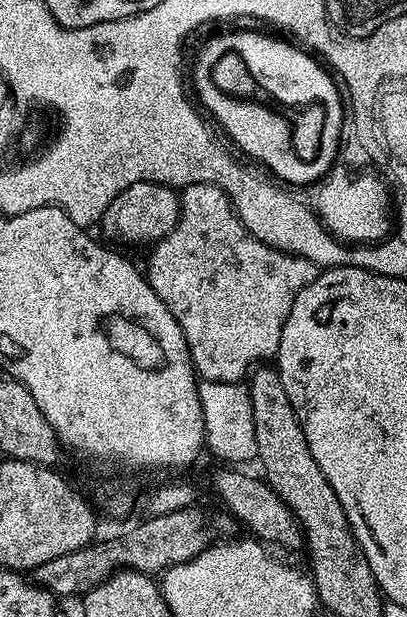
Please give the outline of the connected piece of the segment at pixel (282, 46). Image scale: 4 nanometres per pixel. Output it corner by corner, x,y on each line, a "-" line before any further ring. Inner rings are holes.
233,30
230,34
217,34
214,38
202,41
199,49
202,52
223,52
223,50
227,50
227,48
237,48
239,52
243,52
247,64
253,66
251,70
255,72
257,78
263,80
263,84
265,84
267,88
277,88
277,64
283,64
283,98
285,98
285,102
289,102
289,104
299,104
299,106
303,104
305,108
309,106
309,108
307,108
307,110
309,110
309,114
307,114
309,120
305,118
305,112
307,112
307,110
301,110
301,108
295,108
295,114
297,114
297,116
289,116
289,118
287,118
287,116
279,116
279,112
275,112
275,114
269,112
271,116
267,116
267,114
263,114
263,112
253,112
253,110
249,110
249,100
241,98
243,94
237,96
237,90
229,90
229,86
225,86
225,82
229,82
229,80
225,80
225,78
217,80
215,76
203,76
203,74
201,74
201,66
196,61
194,61
191,66
191,80
197,85
197,94
201,97
202,102
200,102
200,105
202,107
205,105
206,108
213,113
214,120
229,133
230,140
233,141
243,153
250,154
255,161
269,169
271,173
281,174
282,180
280,179
280,181
282,183
294,182
294,187
300,188
310,182
316,182
318,179
315,176
311,176
311,168
305,168
305,166
303,166
301,162
297,162
297,160
311,160
311,158
315,158
315,154
317,154
319,138
321,138
321,120
323,120
321,114
319,114
321,108
323,108
323,110
325,110
325,108
331,108
333,118
343,118
343,94
339,89
338,83
335,81
334,75
330,73
312,53
306,52
300,45
294,44
292,41
289,42
284,42
281,38
272,38
269,34
260,34
257,30
-
285,78
299,78
299,80
297,80
299,96
293,96
293,98
287,98
287,96
285,96
-
253,114
255,114
255,116
259,116
259,114
261,114
261,116
267,116
267,124
263,124
263,126
257,126
257,124
255,124
255,126
253,126
253,124
243,124
243,134
241,134
239,118
241,118
241,122
253,122
253,120
249,118
249,116
253,116
-
295,126
309,126
309,132
307,132
307,130
301,130
301,134
297,134
297,132
295,132
-
295,134
297,134
297,138
305,138
305,142
307,142
307,140
311,142
311,158
305,158
305,154
303,154
303,158
297,158
297,156
293,154
293,150
297,148
297,144
295,144
-
267,148
269,148
269,150
273,148
273,152
279,154
279,156
275,156
275,158
267,156

